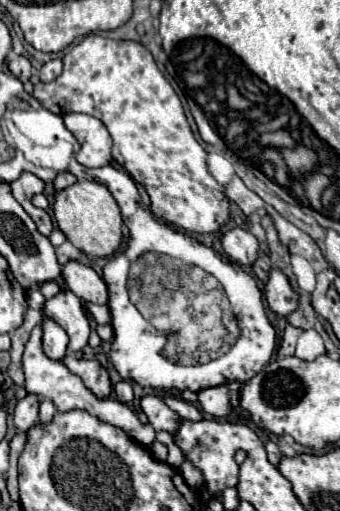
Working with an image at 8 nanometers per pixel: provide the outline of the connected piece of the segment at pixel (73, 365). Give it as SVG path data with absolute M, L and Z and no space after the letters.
M66 355L62 359L62 363L74 371L84 385L98 397L98 399L106 399L112 395L112 383L108 377L108 371L98 363L98 361L90 361L90 359L76 359L74 355Z

